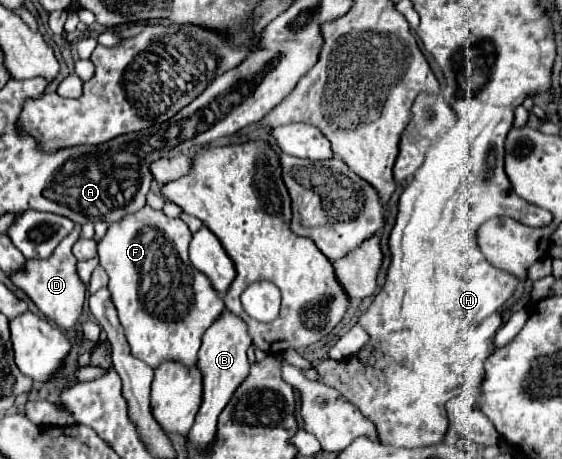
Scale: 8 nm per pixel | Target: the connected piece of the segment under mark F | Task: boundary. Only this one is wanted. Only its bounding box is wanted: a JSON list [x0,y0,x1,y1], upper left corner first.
[97,205,225,369]

